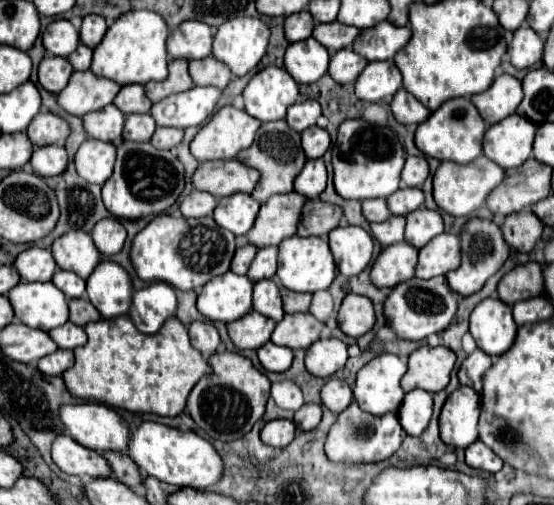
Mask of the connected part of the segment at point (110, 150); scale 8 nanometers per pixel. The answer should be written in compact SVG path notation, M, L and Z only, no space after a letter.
M91 137L83 141L83 145L75 155L77 173L87 183L103 185L113 173L113 163L115 163L115 145Z

